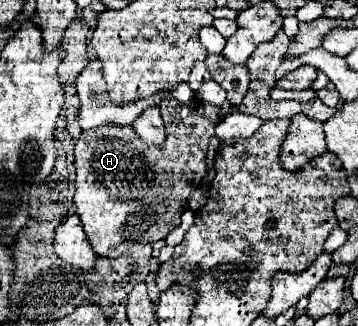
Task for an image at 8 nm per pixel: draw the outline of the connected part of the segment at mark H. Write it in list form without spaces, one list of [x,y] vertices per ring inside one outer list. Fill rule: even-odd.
[[[197,97],[189,103],[163,99],[159,107],[167,131],[163,147],[147,145],[131,127],[115,125],[83,131],[75,145],[77,191],[73,205],[99,257],[115,259],[135,243],[165,239],[179,225],[179,217],[187,209],[187,197],[207,173],[207,149],[216,123],[203,117],[203,103]]]

